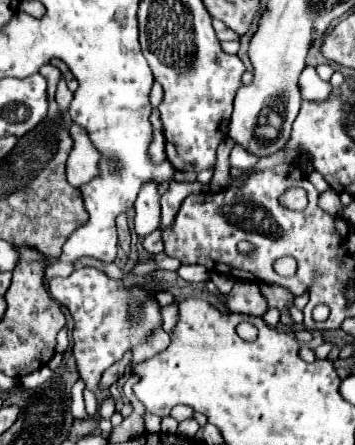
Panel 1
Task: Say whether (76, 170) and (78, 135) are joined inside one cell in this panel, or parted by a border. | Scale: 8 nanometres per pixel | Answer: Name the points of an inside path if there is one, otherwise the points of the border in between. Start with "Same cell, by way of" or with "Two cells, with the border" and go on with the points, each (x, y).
Same cell, by way of (81, 153)

